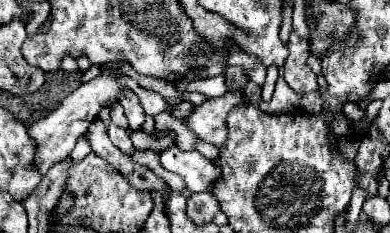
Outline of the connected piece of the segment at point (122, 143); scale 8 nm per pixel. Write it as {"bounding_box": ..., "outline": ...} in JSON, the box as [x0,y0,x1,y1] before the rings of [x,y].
{"bounding_box":[109,124,135,154],"outline":[[[111,124],[111,126],[109,126],[109,138],[111,138],[111,142],[113,142],[121,152],[125,152],[125,154],[135,152],[135,146],[131,144],[129,134],[127,134],[123,128],[115,128],[115,124]]]}

